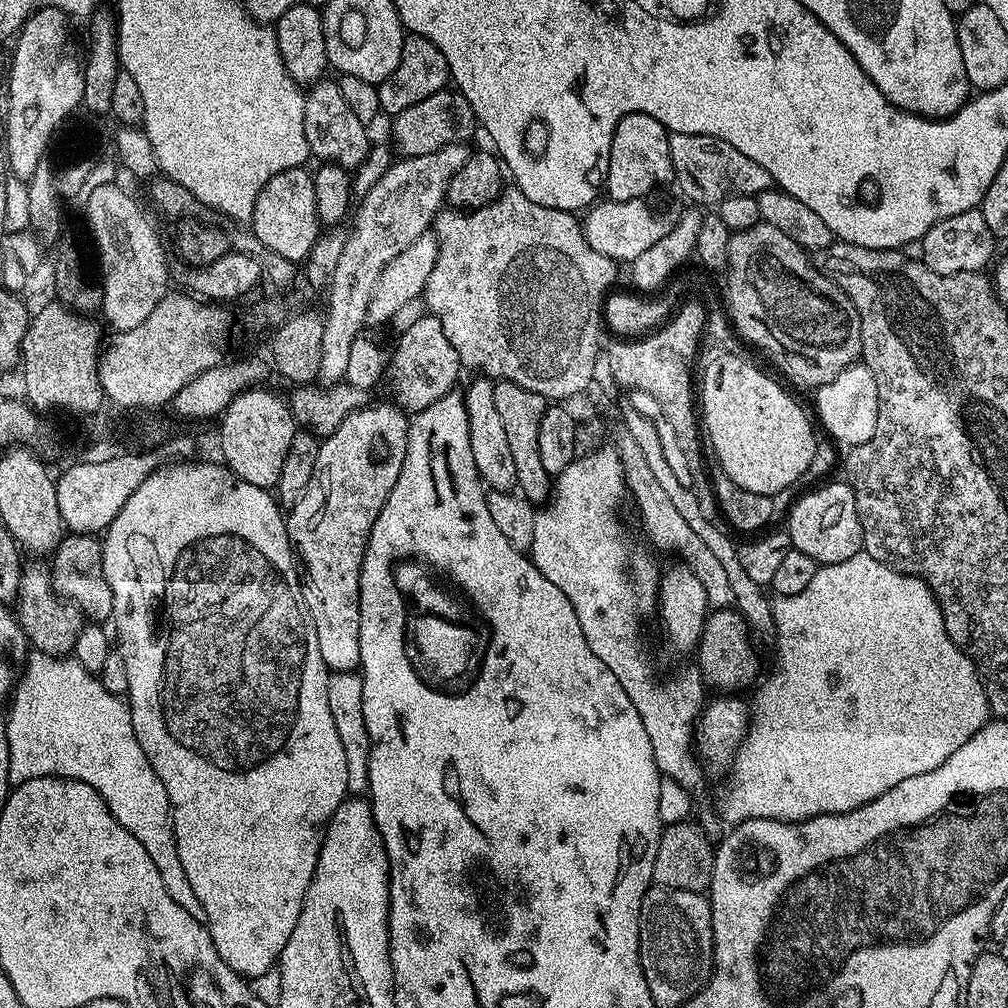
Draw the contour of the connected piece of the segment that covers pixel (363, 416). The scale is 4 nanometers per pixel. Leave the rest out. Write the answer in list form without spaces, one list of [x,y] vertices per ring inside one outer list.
[[[372,402],[360,408],[357,412],[350,413],[340,423],[338,430],[334,430],[330,435],[320,440],[318,462],[314,462],[314,475],[310,477],[310,486],[306,486],[302,498],[298,498],[298,502],[291,505],[290,511],[286,516],[288,536],[292,539],[295,555],[302,565],[304,601],[310,610],[310,618],[314,622],[314,634],[318,634],[318,650],[322,653],[322,662],[332,672],[354,672],[360,667],[360,639],[358,638],[358,630],[360,629],[360,575],[362,574],[362,558],[366,554],[368,531],[374,526],[378,514],[382,514],[382,506],[386,506],[386,498],[390,498],[390,490],[394,490],[394,482],[398,482],[398,474],[402,470],[402,462],[406,458],[409,423],[409,417],[404,409],[397,408],[395,403],[392,402],[388,402],[388,404],[375,404],[375,402]]]

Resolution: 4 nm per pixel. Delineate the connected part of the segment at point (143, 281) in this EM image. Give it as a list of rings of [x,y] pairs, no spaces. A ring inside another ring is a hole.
[[[119,183],[96,187],[90,200],[82,209],[88,215],[88,228],[96,239],[100,251],[100,276],[104,289],[105,316],[116,332],[132,330],[150,318],[150,310],[169,291],[168,260],[160,245],[160,236],[154,225],[148,221],[140,204]],[[104,279],[104,280],[103,280]]]

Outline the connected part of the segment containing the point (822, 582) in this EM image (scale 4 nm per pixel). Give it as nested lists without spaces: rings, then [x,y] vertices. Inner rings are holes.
[[[861,550],[854,558],[846,558],[846,562],[817,567],[814,579],[807,584],[806,590],[802,590],[802,594],[776,596],[772,600],[772,613],[776,623],[776,673],[757,690],[756,701],[751,701],[748,732],[727,773],[728,785],[720,796],[720,812],[729,820],[729,825],[735,826],[747,820],[781,820],[796,824],[799,820],[824,816],[827,812],[849,812],[874,802],[886,794],[886,790],[898,786],[898,782],[906,782],[906,778],[914,778],[914,774],[926,774],[926,770],[942,766],[942,762],[946,762],[946,758],[950,758],[962,742],[970,742],[970,738],[974,738],[977,730],[990,719],[979,670],[952,641],[950,634],[946,634],[944,611],[927,582],[918,576],[895,572]]]

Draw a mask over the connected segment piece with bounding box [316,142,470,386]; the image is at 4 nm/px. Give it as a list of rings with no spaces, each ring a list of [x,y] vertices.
[[[457,142],[442,146],[442,150],[434,150],[434,154],[397,159],[386,174],[382,174],[382,178],[359,197],[351,217],[348,241],[326,285],[328,312],[322,330],[322,362],[316,375],[316,380],[324,383],[321,385],[335,386],[344,380],[350,342],[365,331],[370,294],[374,294],[378,274],[382,274],[382,270],[386,270],[386,266],[390,266],[410,242],[418,242],[418,238],[429,231],[436,213],[445,203],[447,184],[466,165],[470,155],[468,147],[467,143]]]

